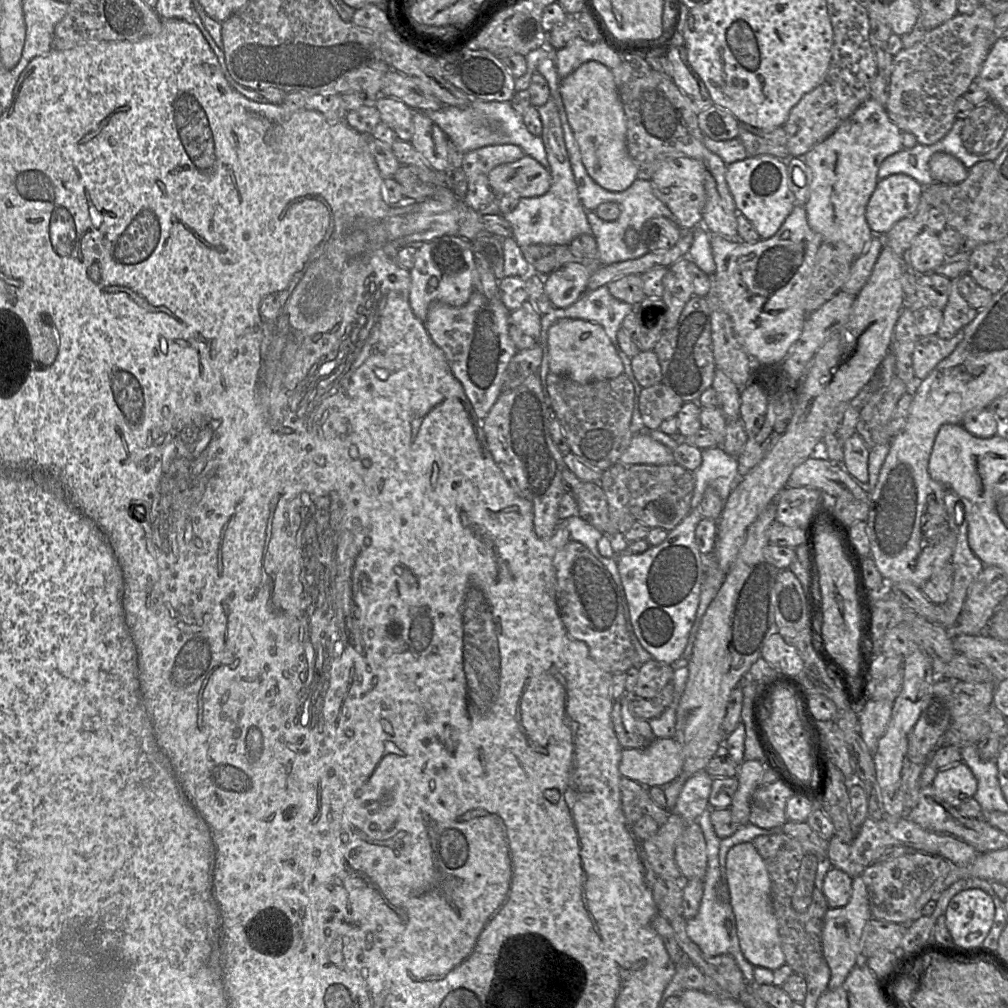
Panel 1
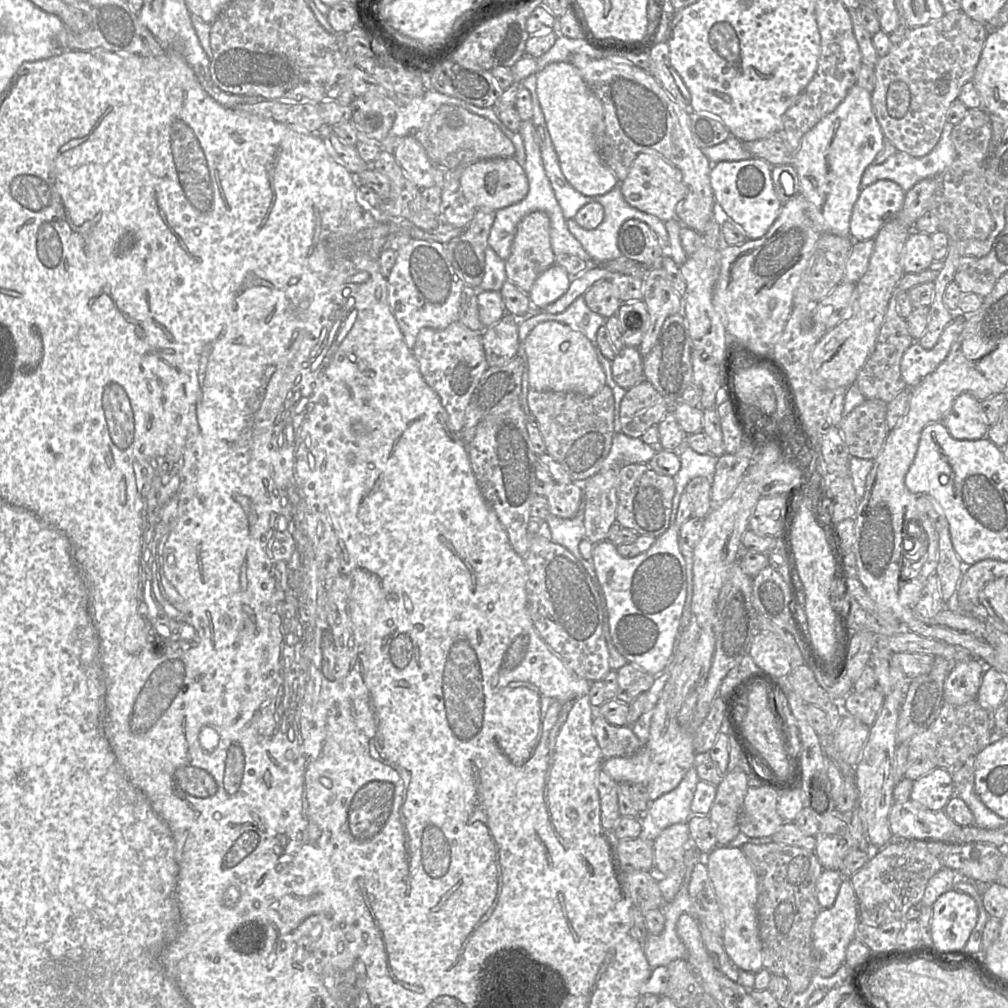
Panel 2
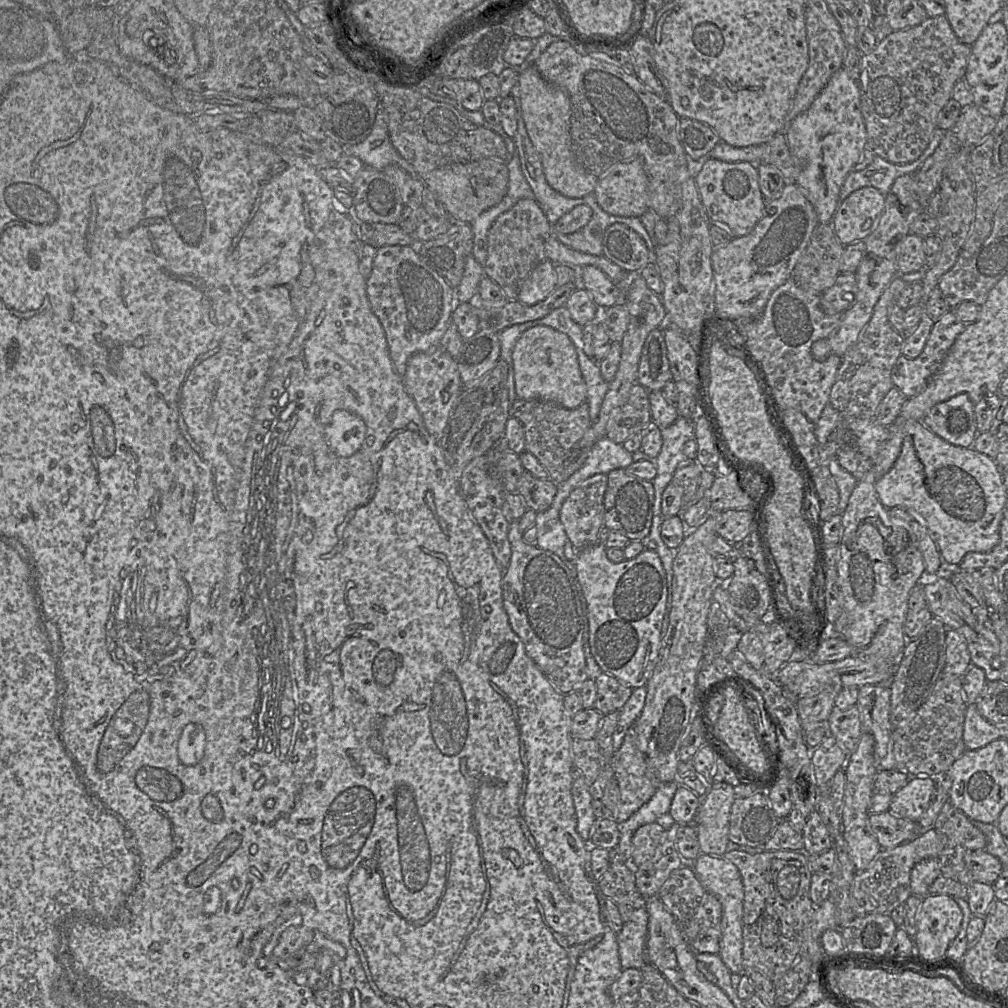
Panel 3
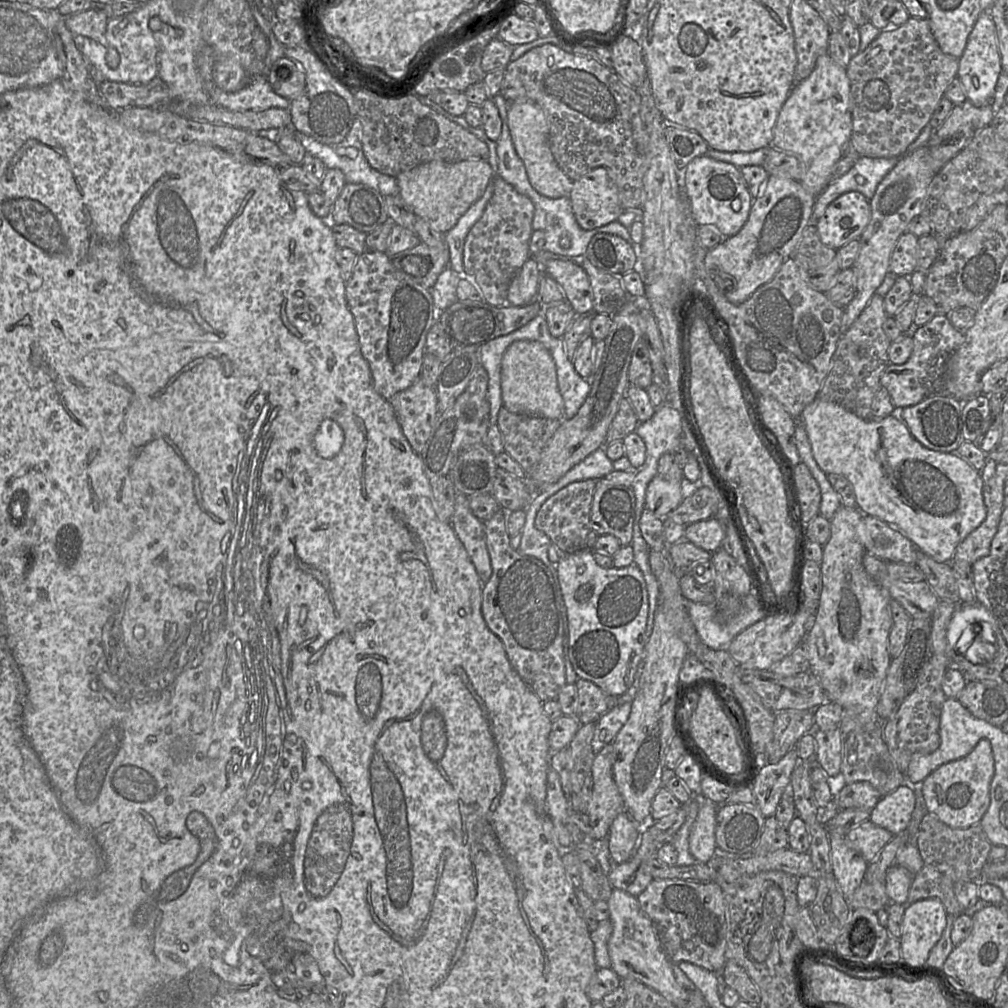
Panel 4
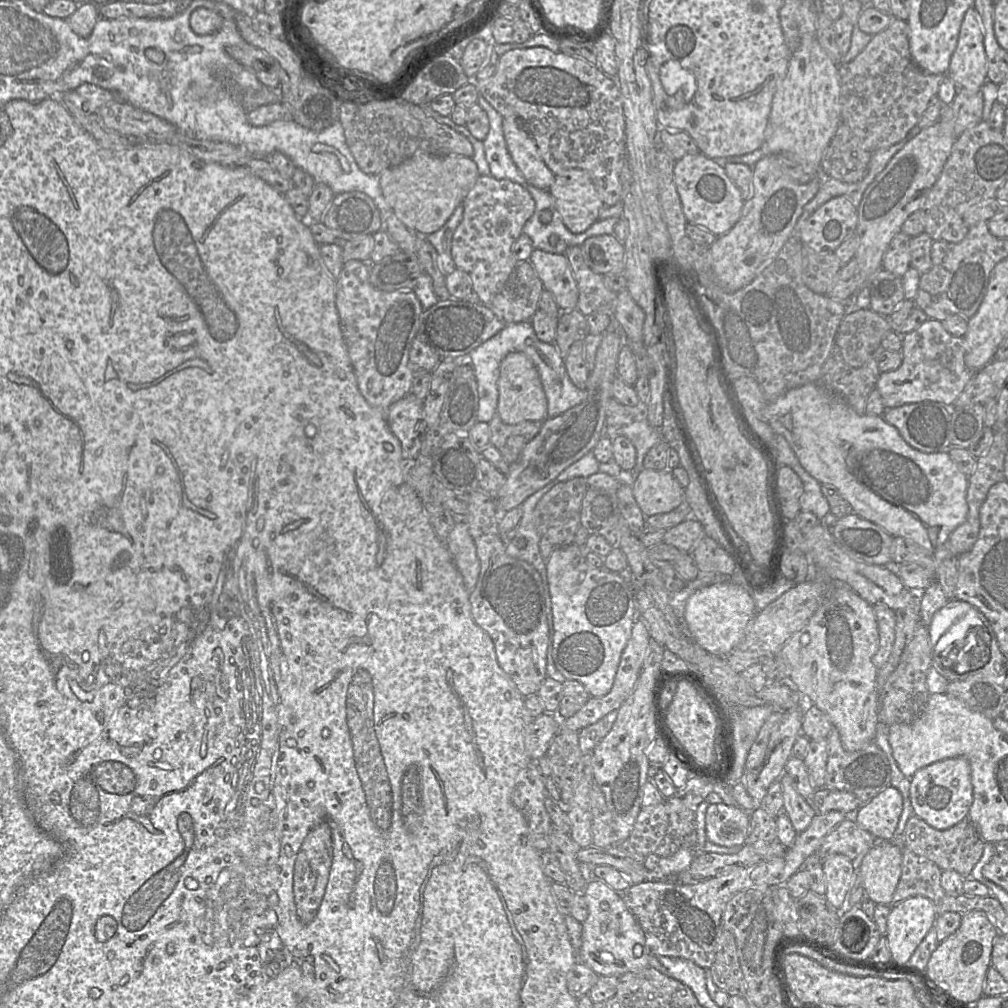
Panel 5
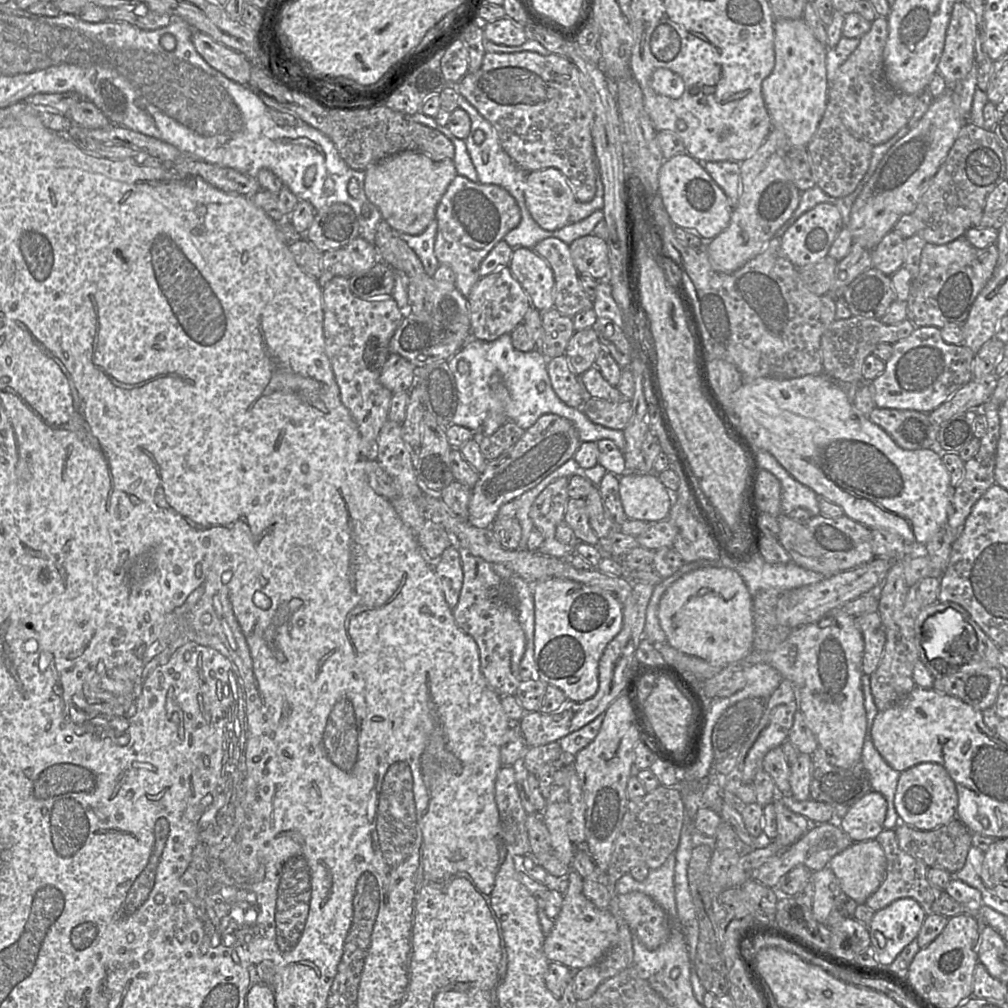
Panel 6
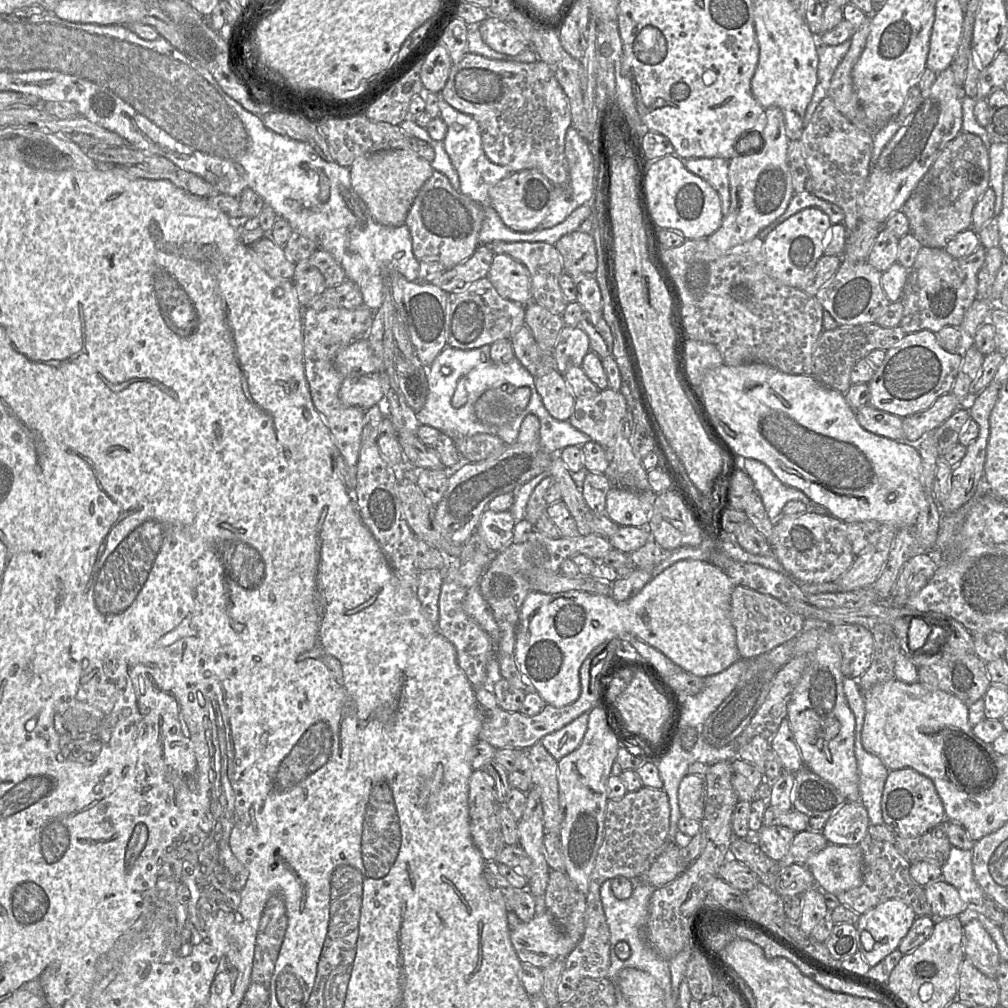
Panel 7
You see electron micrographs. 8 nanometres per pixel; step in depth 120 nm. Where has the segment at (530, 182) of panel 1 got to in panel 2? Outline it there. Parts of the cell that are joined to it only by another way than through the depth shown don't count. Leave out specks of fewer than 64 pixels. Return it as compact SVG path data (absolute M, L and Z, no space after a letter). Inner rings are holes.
M514 157L475 161L459 177L460 192L479 211L497 211L523 200L529 191L529 181L523 164Z

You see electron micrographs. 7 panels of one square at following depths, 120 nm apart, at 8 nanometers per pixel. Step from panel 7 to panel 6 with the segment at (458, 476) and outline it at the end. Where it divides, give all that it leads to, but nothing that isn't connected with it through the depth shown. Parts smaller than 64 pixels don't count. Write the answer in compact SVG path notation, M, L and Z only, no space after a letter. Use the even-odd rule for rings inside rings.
M556 414L539 417L509 450L487 462L470 490L468 522L477 528L488 528L503 504L519 498L572 459L582 443L576 427L567 418Z

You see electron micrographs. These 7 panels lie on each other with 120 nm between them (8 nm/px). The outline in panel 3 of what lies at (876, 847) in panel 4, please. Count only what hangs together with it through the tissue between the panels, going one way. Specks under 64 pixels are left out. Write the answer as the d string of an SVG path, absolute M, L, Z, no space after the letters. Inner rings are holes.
M889 810L878 815L871 814L868 821L883 850L912 841L923 834L918 822L898 817Z

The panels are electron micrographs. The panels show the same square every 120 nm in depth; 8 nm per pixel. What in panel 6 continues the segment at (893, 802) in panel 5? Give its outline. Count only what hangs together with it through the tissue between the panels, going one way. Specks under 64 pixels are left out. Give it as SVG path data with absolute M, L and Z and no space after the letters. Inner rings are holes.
M870 792L852 805L838 820L853 842L875 839L885 828L887 802L878 792Z

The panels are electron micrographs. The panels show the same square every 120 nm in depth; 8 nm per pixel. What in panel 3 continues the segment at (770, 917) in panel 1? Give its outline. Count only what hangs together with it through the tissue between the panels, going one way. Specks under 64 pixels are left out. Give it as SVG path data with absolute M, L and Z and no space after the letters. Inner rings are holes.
M700 854L692 863L692 868L702 886L714 895L721 904L721 936L719 941L719 955L732 973L743 974L742 949L742 915L744 888L738 868L723 855Z

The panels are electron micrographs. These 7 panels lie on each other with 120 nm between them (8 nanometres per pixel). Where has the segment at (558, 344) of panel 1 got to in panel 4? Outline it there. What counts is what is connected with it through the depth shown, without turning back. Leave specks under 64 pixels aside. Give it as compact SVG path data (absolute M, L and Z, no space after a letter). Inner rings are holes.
M518 340L506 349L501 361L501 391L503 406L510 412L549 419L559 418L564 413L555 361L541 342Z

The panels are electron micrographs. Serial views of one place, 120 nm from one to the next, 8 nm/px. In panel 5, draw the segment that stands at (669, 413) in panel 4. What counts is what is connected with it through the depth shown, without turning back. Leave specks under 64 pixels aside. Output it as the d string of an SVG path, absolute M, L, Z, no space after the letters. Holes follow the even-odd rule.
M636 419L633 423L622 427L605 427L604 437L611 439L624 436L628 438L636 449L636 473L644 469L643 460L648 451L657 443L664 441L660 428L651 426L648 421Z

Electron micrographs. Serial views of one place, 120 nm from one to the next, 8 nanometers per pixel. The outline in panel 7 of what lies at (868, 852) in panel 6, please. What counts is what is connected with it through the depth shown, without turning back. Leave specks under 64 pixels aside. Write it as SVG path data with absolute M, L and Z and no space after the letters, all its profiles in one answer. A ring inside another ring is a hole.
M828 844L804 864L823 892L837 895L863 882L862 851L858 845Z

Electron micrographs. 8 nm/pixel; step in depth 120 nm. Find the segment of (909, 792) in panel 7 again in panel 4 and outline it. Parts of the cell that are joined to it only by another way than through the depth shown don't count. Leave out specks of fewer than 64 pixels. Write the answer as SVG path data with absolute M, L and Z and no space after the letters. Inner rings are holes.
M982 739L967 756L942 765L941 767L934 770L929 776L927 776L922 781L922 783L911 784L904 777L904 785L912 787L916 791L917 794L920 794L922 796L922 798L924 799L928 814L934 814L941 822L943 822L944 824L948 825L951 828L963 829L963 828L968 828L973 825L979 824L981 819L983 818L984 814L986 813L986 811L990 805L990 786L991 786L991 781L994 776L994 772L995 772L995 762L994 762L991 743L990 743L990 741L988 741L986 739Z

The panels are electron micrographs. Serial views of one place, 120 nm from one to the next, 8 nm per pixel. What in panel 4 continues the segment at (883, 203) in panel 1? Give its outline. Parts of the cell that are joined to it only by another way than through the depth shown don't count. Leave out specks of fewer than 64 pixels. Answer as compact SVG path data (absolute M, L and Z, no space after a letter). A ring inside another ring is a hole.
M851 191L831 202L815 226L821 242L838 250L859 239L870 219L869 200L862 193Z

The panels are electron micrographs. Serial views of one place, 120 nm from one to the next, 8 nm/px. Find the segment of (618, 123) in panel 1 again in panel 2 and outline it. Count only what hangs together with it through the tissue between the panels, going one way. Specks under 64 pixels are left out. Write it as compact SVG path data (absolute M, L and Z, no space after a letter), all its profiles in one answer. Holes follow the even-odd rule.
M570 62L552 63L536 74L534 120L540 133L540 149L545 144L556 155L566 181L586 196L601 196L620 183L601 160L594 143L595 128L604 123L602 102Z

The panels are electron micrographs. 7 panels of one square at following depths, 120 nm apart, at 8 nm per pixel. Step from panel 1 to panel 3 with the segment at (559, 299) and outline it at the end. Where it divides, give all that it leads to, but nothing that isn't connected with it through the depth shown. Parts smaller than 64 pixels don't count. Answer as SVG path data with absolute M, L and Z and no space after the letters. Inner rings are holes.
M544 260L522 282L517 301L535 305L548 297L557 288L556 264Z

